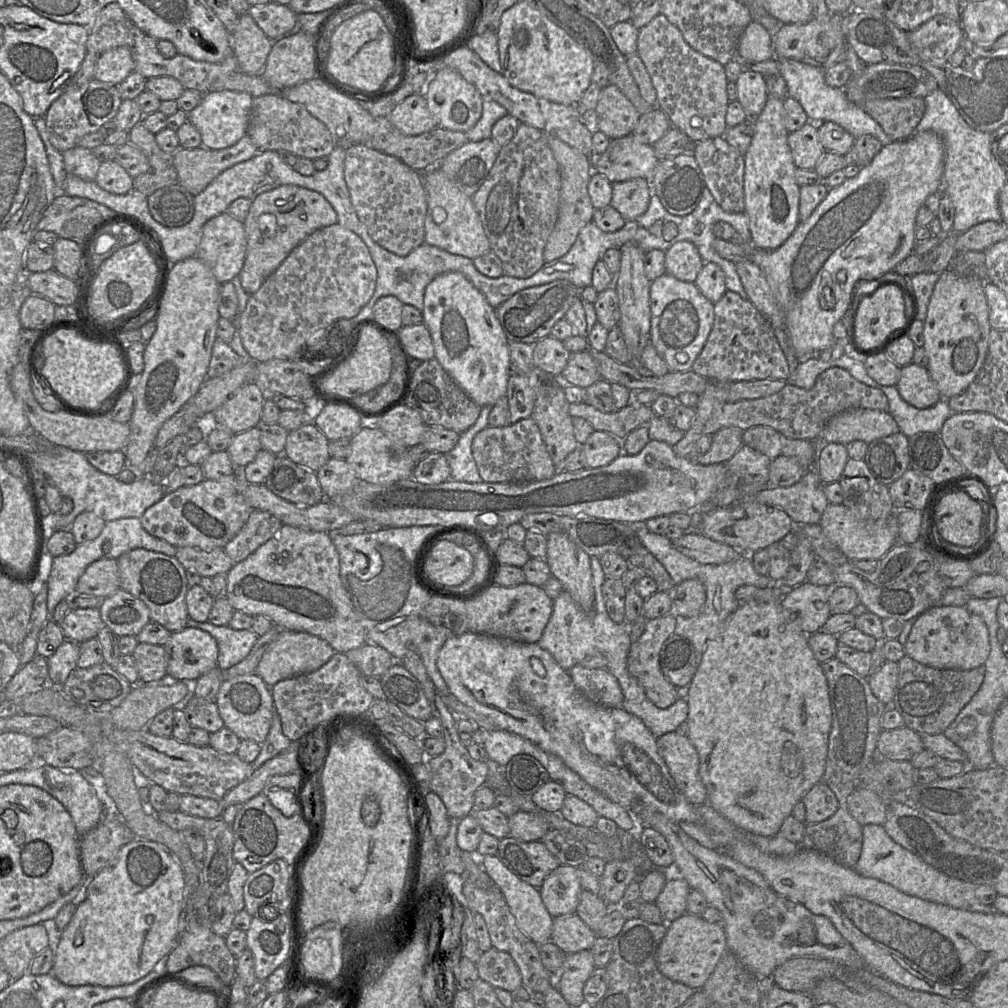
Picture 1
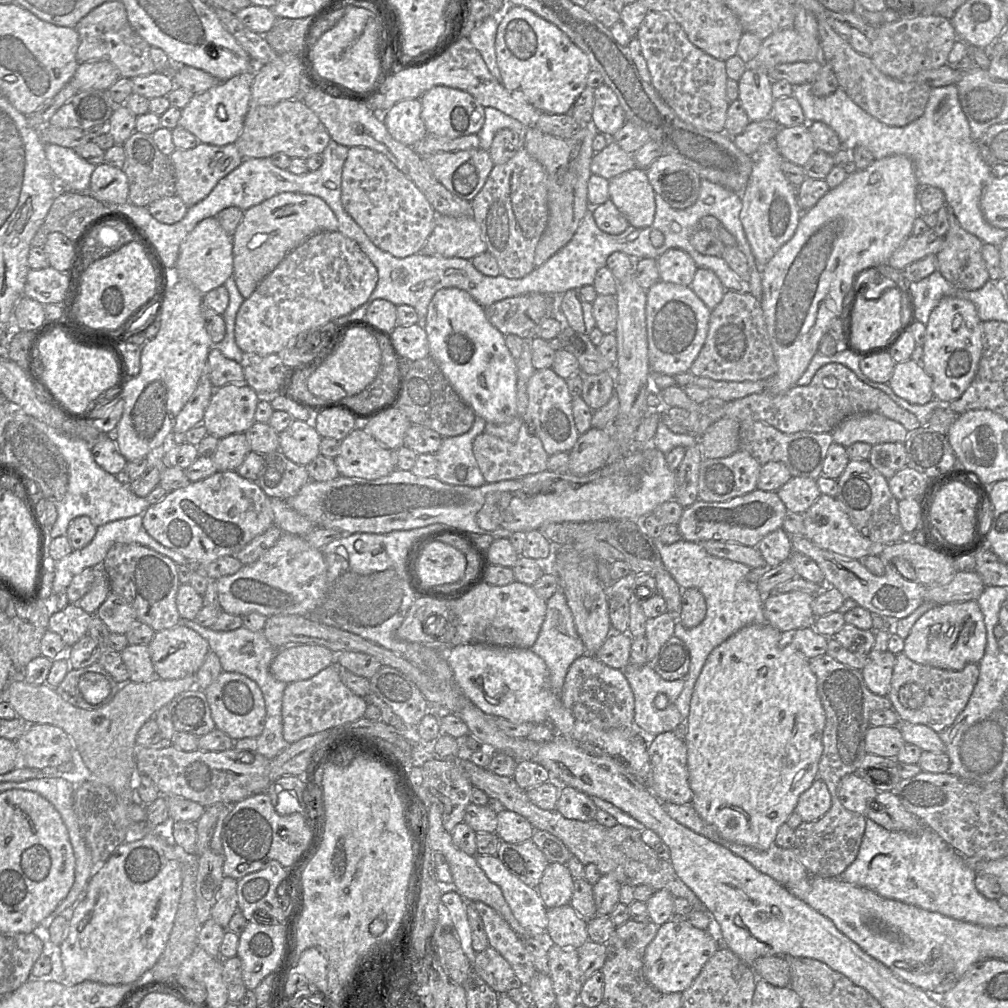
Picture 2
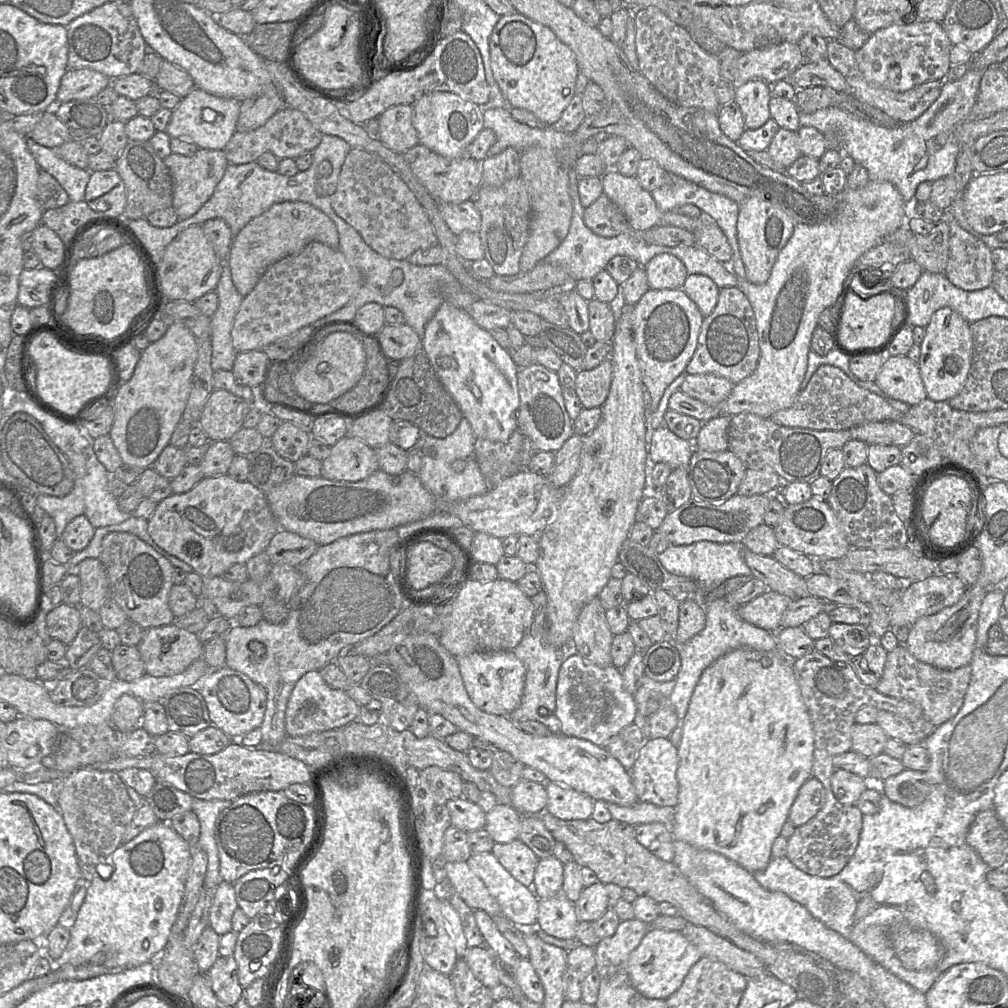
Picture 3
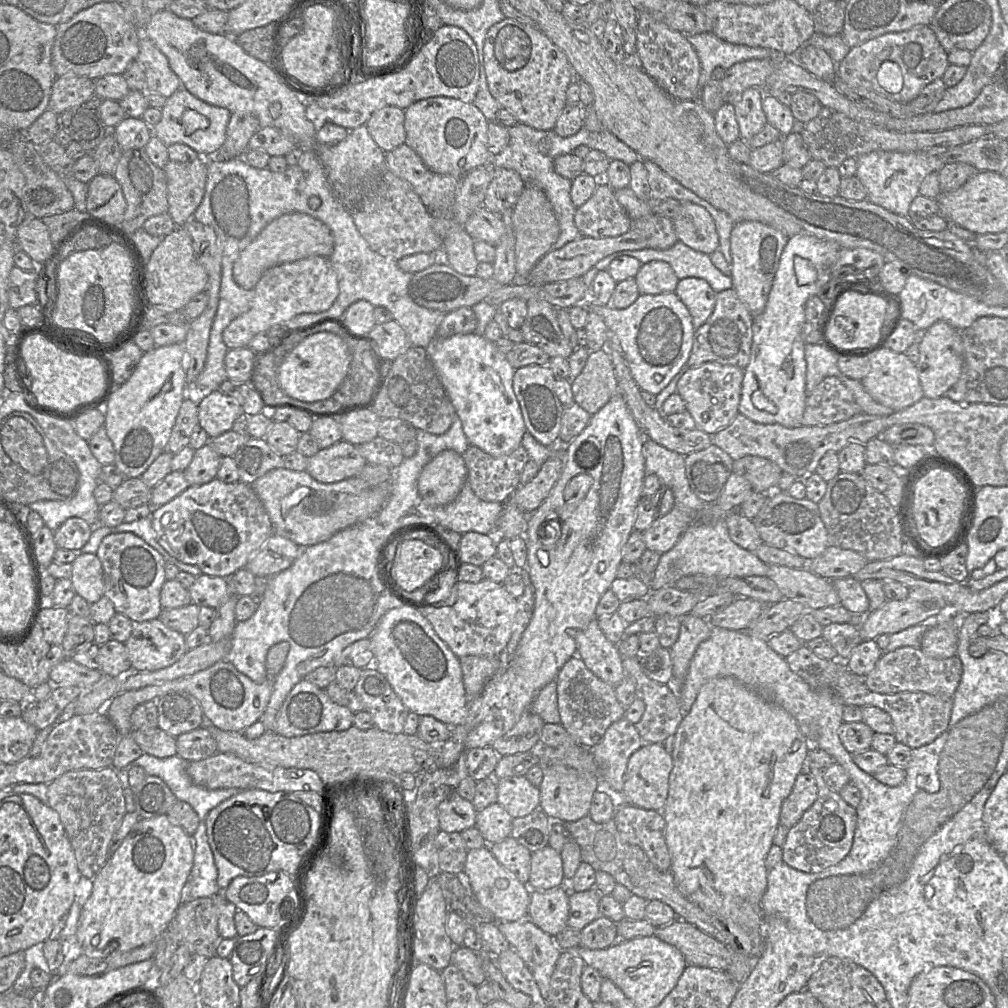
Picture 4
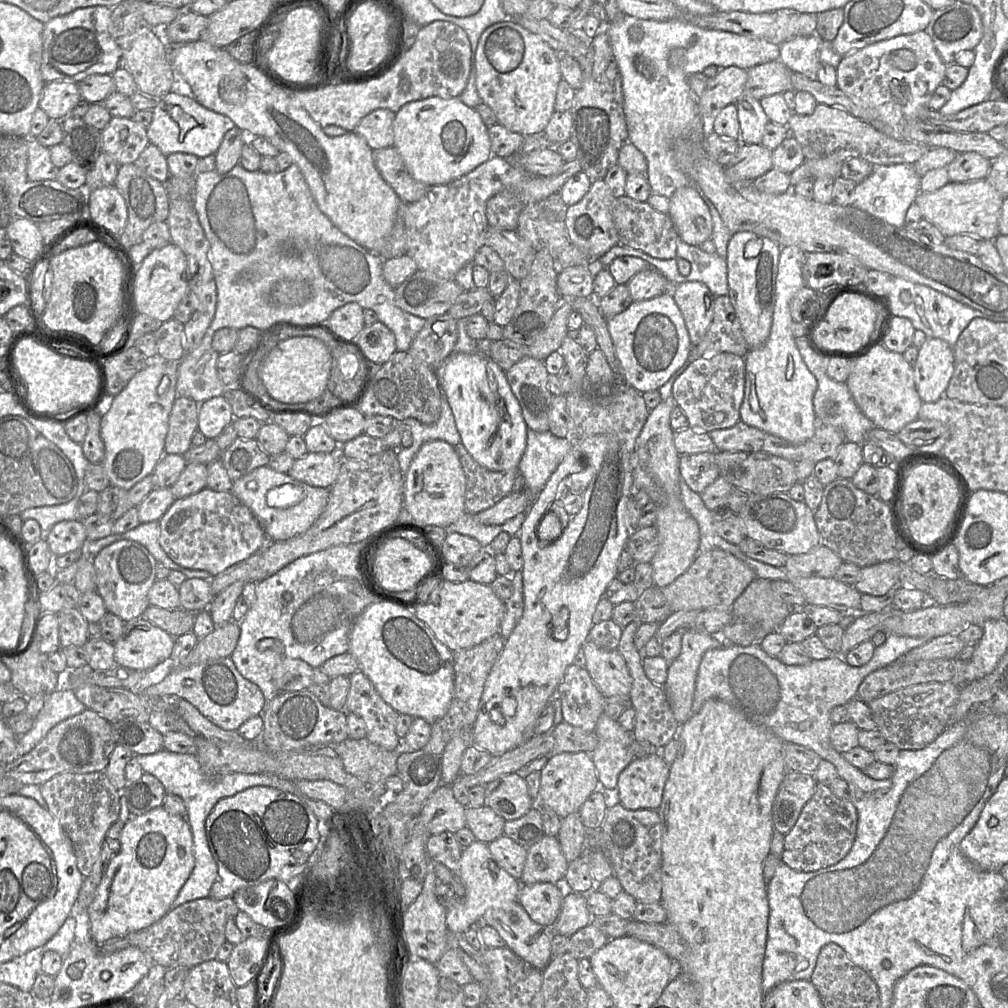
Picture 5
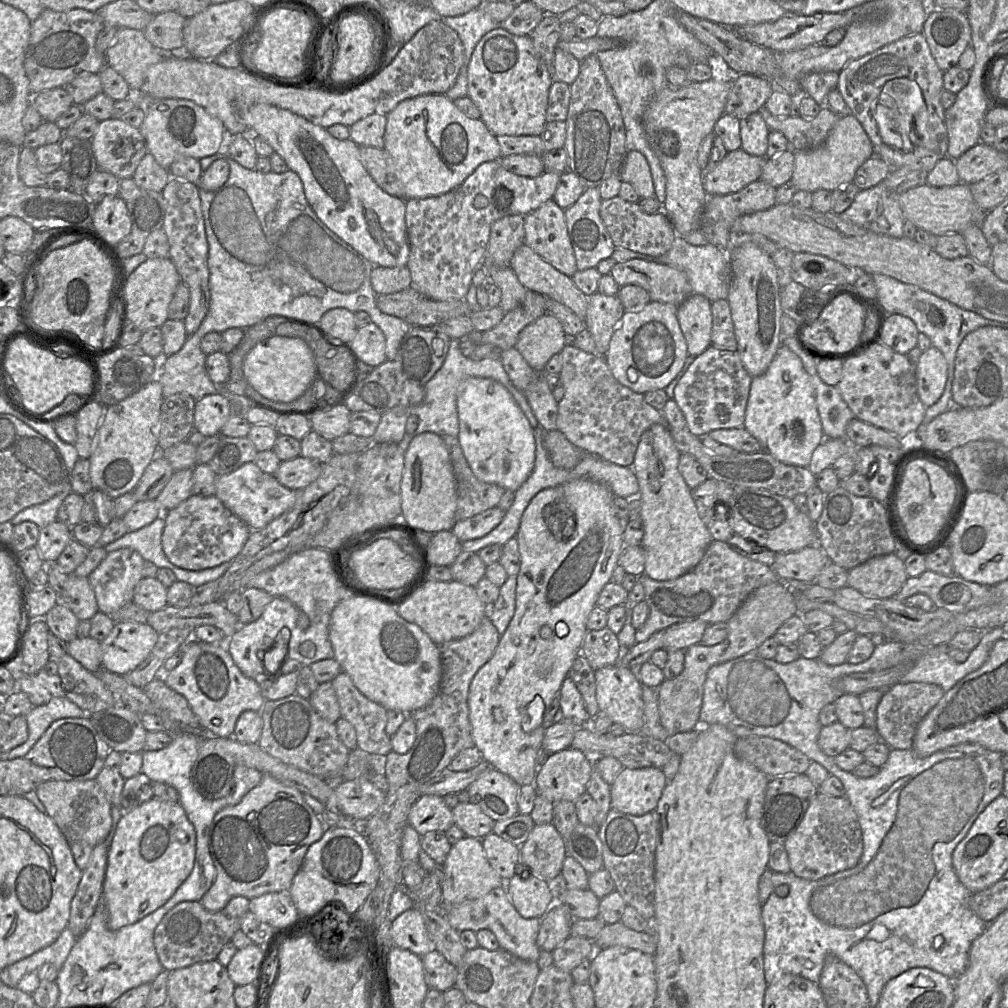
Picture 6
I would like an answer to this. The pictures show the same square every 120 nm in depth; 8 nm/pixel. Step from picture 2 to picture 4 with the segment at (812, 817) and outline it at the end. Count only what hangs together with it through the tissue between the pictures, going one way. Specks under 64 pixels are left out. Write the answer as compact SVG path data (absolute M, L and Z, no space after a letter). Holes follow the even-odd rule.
M808 770L800 772L791 793L782 803L780 824L789 829L793 827L815 802L817 792L817 784L813 775Z

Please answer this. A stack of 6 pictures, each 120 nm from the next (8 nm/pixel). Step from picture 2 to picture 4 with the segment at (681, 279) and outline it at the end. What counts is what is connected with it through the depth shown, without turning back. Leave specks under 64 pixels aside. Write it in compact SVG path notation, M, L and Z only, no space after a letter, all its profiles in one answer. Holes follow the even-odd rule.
M661 260L642 264L634 279L639 293L648 295L674 292L679 281L671 265Z

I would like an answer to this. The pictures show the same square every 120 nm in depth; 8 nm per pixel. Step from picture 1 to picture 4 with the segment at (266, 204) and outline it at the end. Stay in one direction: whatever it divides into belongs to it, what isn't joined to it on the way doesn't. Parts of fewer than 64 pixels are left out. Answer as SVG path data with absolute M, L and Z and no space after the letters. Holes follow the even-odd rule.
M304 213L284 214L270 222L259 235L243 249L233 265L233 279L245 290L252 290L263 273L274 266L311 256L329 257L334 248L330 229L320 220Z

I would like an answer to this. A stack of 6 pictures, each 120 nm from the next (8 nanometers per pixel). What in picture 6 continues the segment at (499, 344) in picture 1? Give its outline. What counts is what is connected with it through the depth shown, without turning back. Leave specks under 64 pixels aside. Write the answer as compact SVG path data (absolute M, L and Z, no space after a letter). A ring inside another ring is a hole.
M471 377L460 387L457 410L458 439L474 475L516 492L533 471L536 444L533 428L512 394L496 380Z

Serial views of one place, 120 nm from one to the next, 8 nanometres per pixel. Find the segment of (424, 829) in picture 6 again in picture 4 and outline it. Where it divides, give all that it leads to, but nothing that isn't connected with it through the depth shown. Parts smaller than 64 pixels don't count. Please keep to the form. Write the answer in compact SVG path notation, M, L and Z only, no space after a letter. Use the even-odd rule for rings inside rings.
M456 791L452 792L438 805L440 830L459 832L475 827L477 810L471 801L462 798Z

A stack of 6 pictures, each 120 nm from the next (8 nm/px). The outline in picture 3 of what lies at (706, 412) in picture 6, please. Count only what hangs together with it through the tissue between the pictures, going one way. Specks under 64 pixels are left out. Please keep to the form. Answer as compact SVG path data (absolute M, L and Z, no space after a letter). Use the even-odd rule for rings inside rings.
M686 374L680 390L709 405L716 405L730 395L734 384L728 379L708 374Z

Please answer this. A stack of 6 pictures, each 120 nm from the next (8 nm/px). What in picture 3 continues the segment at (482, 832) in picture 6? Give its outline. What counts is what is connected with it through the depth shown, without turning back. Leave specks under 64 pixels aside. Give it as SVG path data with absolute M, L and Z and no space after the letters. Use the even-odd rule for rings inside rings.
M497 803L486 813L484 829L490 834L495 843L509 843L518 839L522 815L511 805Z

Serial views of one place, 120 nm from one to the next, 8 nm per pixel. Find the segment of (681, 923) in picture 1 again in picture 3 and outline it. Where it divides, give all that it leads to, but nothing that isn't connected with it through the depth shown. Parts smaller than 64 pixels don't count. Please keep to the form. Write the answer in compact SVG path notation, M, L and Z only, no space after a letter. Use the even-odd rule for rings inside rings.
M651 928L630 954L627 971L633 987L646 998L667 999L682 985L690 968L703 955L680 931Z

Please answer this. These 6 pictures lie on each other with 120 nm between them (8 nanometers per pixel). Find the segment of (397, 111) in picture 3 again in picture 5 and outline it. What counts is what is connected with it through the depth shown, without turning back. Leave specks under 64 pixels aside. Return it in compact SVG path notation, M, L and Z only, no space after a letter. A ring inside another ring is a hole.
M388 109L374 110L361 119L354 132L361 136L372 150L393 147L394 117L395 113Z

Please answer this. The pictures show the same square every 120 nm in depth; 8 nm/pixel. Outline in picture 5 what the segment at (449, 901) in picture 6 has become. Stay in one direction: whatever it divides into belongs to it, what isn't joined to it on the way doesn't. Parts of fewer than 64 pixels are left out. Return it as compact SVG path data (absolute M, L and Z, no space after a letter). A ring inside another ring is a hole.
M475 840L471 845L462 849L458 875L466 887L466 895L460 898L458 904L446 912L446 926L451 932L464 933L470 927L479 925L481 918L488 909L501 908L505 904L518 902L522 884L493 859L488 844Z

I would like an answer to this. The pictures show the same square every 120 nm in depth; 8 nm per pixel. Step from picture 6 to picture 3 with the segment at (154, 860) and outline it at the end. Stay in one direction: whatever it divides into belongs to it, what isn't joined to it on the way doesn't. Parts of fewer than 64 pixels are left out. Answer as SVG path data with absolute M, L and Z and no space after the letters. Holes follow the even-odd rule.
M158 822L128 843L121 844L109 860L113 867L111 877L103 880L99 874L87 884L86 897L74 925L70 928L70 939L66 947L68 963L73 966L95 963L108 969L130 969L149 963L168 944L185 892L191 860L192 848L169 822Z

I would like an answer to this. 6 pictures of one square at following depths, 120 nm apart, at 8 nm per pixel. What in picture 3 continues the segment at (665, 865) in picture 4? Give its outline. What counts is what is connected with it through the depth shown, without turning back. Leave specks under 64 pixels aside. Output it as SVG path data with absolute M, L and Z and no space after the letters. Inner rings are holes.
M659 822L632 825L640 844L658 858L672 862L674 860L674 838L670 826Z

